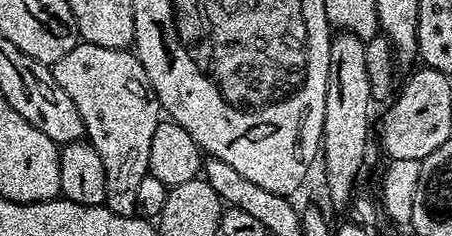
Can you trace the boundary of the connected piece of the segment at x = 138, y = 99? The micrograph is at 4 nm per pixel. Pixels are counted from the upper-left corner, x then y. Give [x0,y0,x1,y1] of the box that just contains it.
[52,41,160,216]

